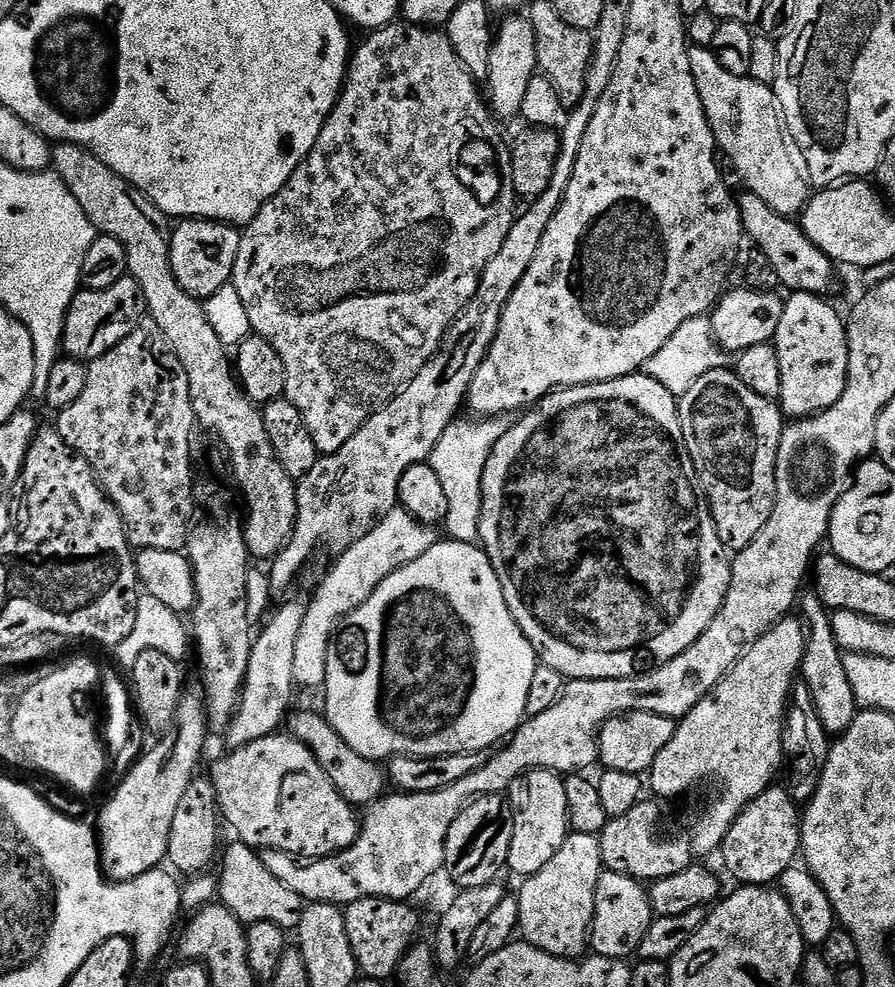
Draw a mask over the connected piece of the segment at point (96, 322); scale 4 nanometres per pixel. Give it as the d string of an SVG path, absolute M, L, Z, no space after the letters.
M124 275L114 286L95 290L80 290L70 302L64 323L63 351L73 360L91 362L114 350L125 340L142 319L142 297L138 282Z

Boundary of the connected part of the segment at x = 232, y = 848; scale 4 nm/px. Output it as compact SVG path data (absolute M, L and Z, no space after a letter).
M233 842L224 852L224 861L218 871L218 900L245 926L270 922L285 930L295 929L306 907L306 901L294 894L286 882L278 882L278 878L266 870L266 862L262 862L257 849L239 842Z

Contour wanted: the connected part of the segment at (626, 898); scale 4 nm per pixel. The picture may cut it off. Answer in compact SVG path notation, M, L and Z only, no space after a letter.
M601 871L590 925L590 948L595 955L622 961L627 961L628 956L635 957L653 919L648 893L641 881L617 872Z

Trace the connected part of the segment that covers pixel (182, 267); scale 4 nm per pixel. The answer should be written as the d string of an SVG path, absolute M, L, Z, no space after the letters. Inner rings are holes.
M184 218L173 232L170 232L168 253L170 266L178 286L186 290L198 301L210 299L218 290L229 287L234 270L234 262L238 258L240 232L233 225L218 220L201 220Z

